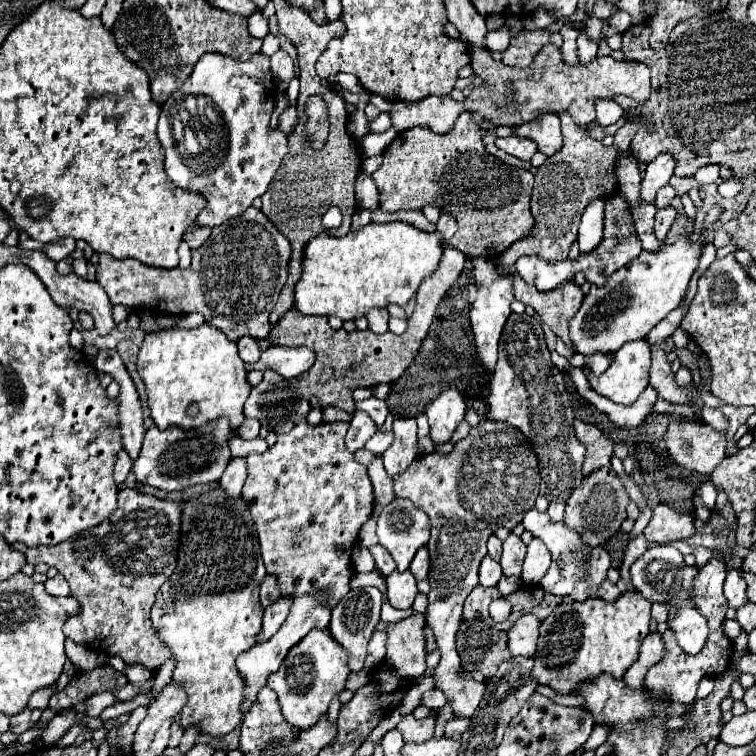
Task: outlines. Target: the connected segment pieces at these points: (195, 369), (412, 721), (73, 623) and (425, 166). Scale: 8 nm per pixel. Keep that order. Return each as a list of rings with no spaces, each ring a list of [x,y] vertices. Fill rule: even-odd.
[[[203,324],[193,330],[171,328],[171,330],[149,332],[141,344],[141,350],[139,350],[137,372],[141,374],[145,388],[147,388],[151,418],[161,430],[165,430],[169,426],[179,426],[183,430],[199,428],[219,416],[227,416],[231,422],[231,428],[237,430],[237,426],[241,426],[241,422],[245,420],[243,404],[249,396],[251,386],[247,384],[247,370],[243,366],[243,360],[237,354],[237,342],[227,340],[227,336],[223,332],[219,332],[217,328],[211,328],[209,324]],[[191,404],[197,404],[195,416],[187,414]]]
[[[405,714],[399,720],[397,730],[403,734],[405,742],[427,742],[435,736],[435,718],[417,720],[413,714]]]
[[[125,488],[119,492],[115,512],[99,526],[79,532],[79,536],[55,546],[29,548],[19,542],[11,546],[23,552],[29,564],[45,562],[47,566],[55,566],[67,578],[71,596],[79,600],[83,608],[83,612],[63,626],[67,638],[109,656],[121,656],[127,666],[141,664],[149,670],[157,670],[171,658],[171,650],[157,638],[149,612],[161,584],[167,582],[175,570],[179,524],[179,502],[159,500],[141,494],[139,490]]]
[[[461,112],[455,126],[445,134],[435,134],[433,130],[421,126],[399,132],[385,148],[383,164],[371,174],[371,178],[379,188],[379,202],[385,212],[423,210],[425,206],[435,206],[441,212],[453,216],[459,224],[459,230],[451,240],[445,242],[445,246],[451,246],[465,256],[483,256],[487,260],[495,260],[515,240],[533,232],[533,216],[529,212],[533,174],[523,168],[507,166],[491,156],[483,146],[481,126],[473,120],[471,112]]]

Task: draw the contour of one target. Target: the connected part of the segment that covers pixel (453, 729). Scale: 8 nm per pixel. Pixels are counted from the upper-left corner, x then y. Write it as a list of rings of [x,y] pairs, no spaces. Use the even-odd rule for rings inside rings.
[[[453,718],[447,722],[445,726],[445,736],[453,738],[453,740],[459,740],[461,734],[471,726],[471,718]]]

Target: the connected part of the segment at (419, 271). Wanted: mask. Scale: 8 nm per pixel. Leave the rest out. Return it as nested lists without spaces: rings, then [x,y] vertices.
[[[367,224],[361,230],[349,232],[343,238],[327,236],[327,232],[309,240],[303,252],[303,274],[295,286],[295,308],[307,316],[339,316],[341,320],[355,320],[365,316],[369,308],[387,308],[389,304],[405,306],[417,292],[425,276],[429,276],[443,254],[439,234],[417,230],[411,224]]]

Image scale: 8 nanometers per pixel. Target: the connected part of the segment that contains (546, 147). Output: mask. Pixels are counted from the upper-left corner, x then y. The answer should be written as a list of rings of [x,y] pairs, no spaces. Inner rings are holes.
[[[555,114],[537,116],[535,120],[531,120],[523,126],[517,126],[515,134],[535,140],[539,146],[539,152],[543,152],[545,156],[553,156],[563,146],[561,124],[559,124],[559,116],[555,116]]]

